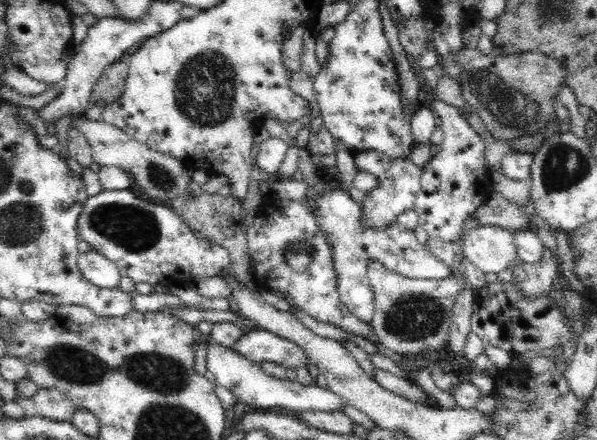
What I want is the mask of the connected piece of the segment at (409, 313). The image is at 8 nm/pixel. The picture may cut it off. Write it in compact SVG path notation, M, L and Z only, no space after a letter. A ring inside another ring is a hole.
M378 262L368 264L368 277L374 287L376 310L367 325L380 343L409 358L415 355L435 356L439 349L446 347L452 308L457 295L465 287L471 289L468 282L463 282L463 278L453 274L441 280L408 279L387 270Z

